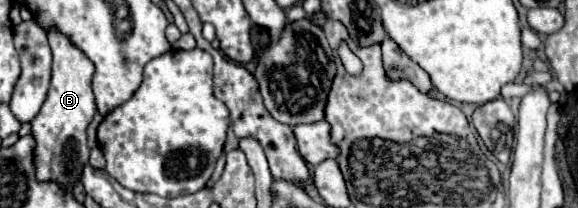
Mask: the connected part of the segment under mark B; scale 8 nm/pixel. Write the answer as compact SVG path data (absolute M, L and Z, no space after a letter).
M46 27L46 35L52 47L54 63L48 97L40 113L32 121L32 135L36 139L36 177L40 181L60 181L66 189L72 189L80 179L80 169L88 163L90 155L90 149L86 145L86 127L96 113L96 99L92 91L94 63L56 27Z

